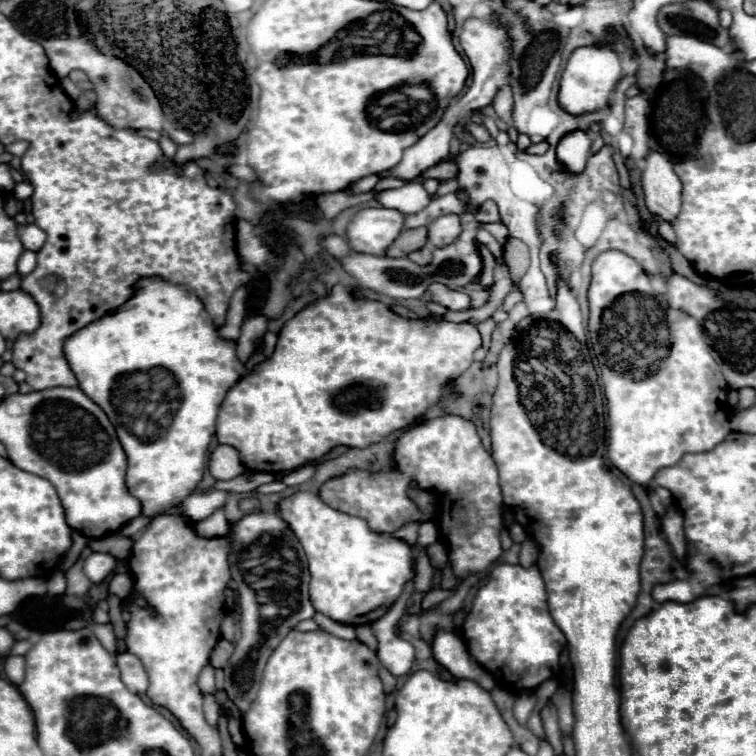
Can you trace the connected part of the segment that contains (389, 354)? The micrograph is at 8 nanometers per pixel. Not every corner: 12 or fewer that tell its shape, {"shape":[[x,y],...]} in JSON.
{"shape":[[334,286],[218,410],[254,472],[366,448],[472,364],[474,324]]}

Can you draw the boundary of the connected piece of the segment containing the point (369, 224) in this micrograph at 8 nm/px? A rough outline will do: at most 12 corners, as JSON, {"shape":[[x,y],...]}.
{"shape":[[362,208],[348,224],[352,250],[384,256],[404,214]]}

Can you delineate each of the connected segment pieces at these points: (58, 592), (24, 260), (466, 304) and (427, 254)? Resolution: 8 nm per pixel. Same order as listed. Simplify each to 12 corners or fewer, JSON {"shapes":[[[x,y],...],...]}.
{"shapes":[[[54,572],[48,580],[48,596],[66,592],[64,572]],[[24,250],[18,274],[26,276],[36,266],[36,252]],[[432,284],[432,302],[460,312],[470,310],[468,294],[448,286]],[[430,246],[412,252],[408,258],[418,266],[432,262]]]}

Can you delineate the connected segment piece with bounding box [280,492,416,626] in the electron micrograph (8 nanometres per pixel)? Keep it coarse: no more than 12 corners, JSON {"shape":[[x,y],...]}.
{"shape":[[296,492],[280,514],[314,608],[372,624],[416,576],[408,542]]}

